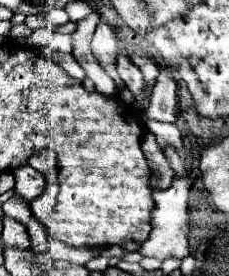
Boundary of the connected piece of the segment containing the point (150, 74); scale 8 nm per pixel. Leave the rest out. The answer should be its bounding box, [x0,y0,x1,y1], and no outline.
[131,54,159,88]

